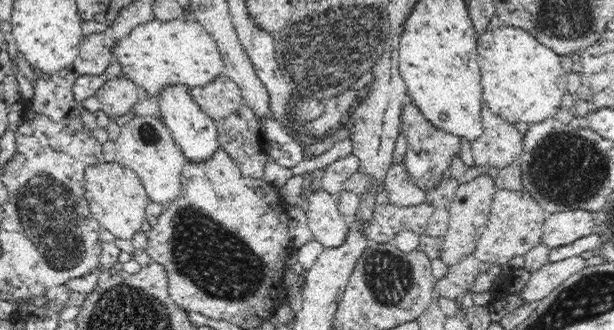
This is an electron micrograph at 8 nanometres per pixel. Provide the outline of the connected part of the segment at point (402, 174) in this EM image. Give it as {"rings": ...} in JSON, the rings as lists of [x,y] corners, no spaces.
{"rings":[[[403,160],[389,166],[383,189],[390,194],[391,202],[401,207],[426,203],[427,193],[415,186]]]}

